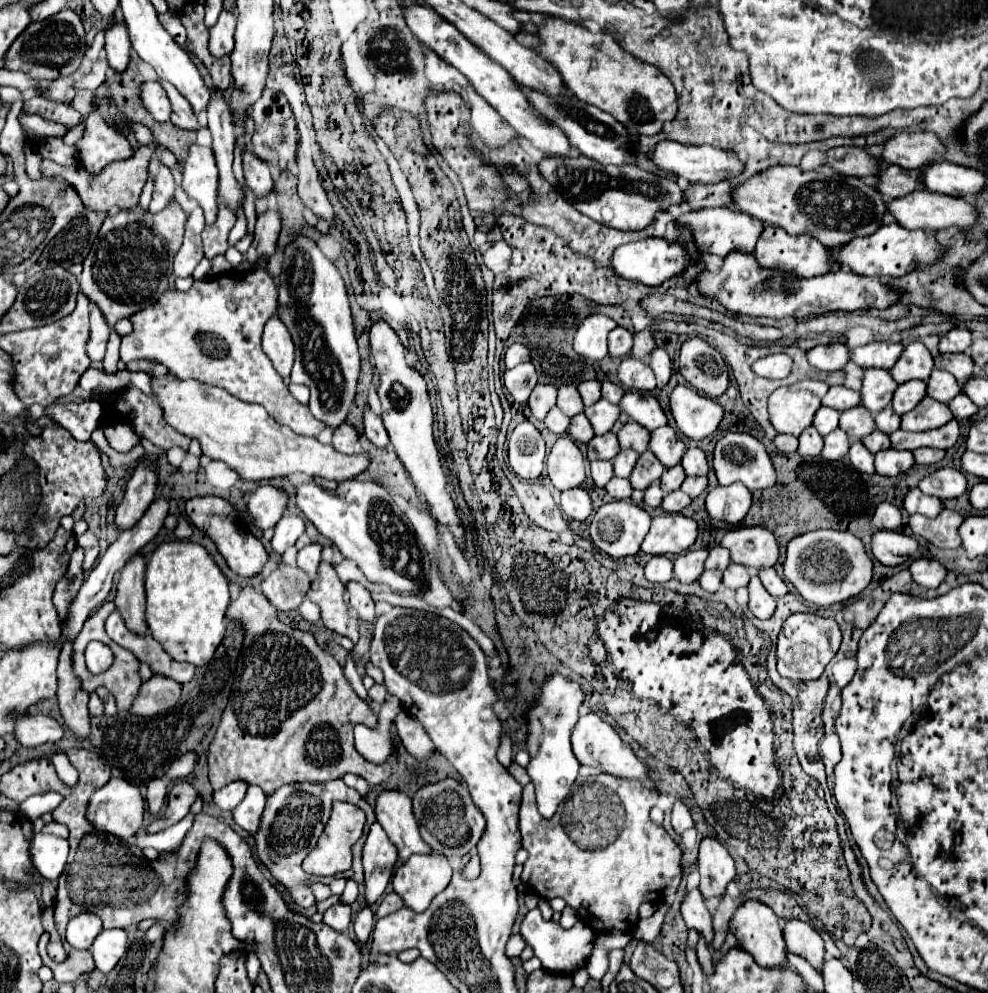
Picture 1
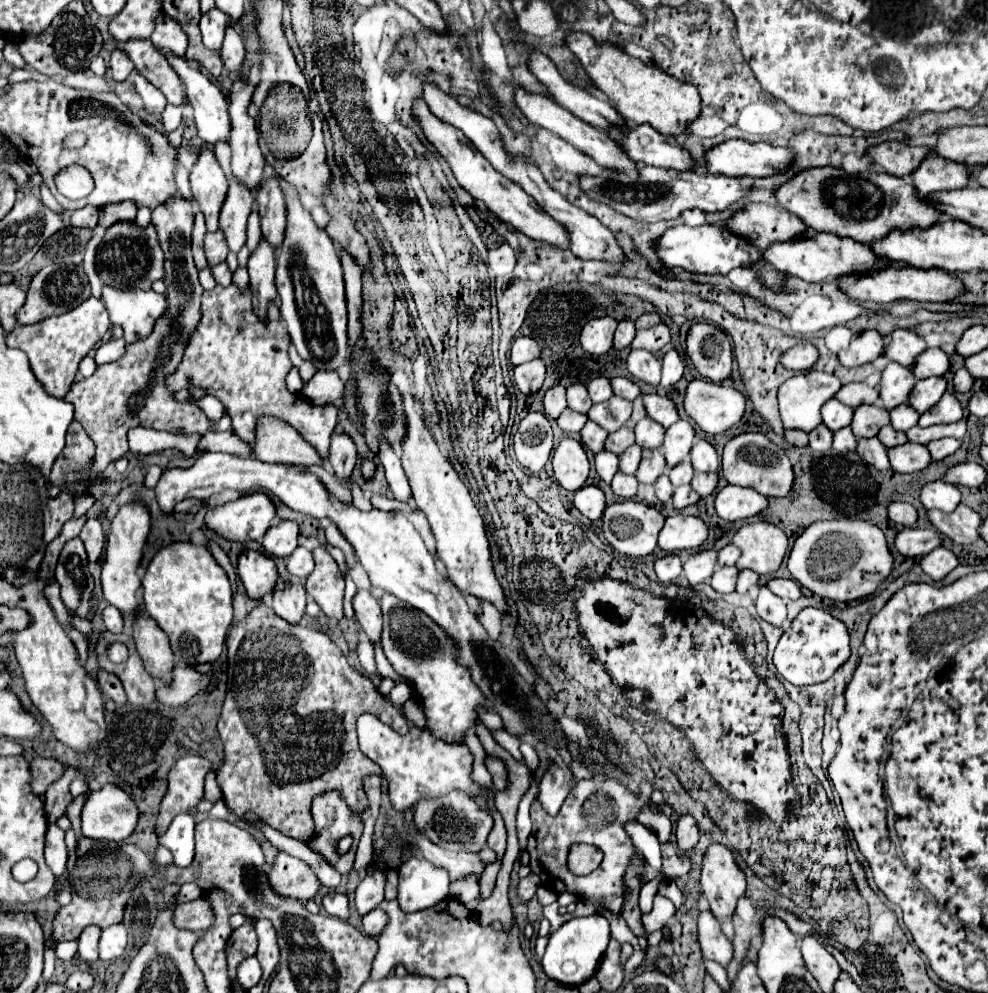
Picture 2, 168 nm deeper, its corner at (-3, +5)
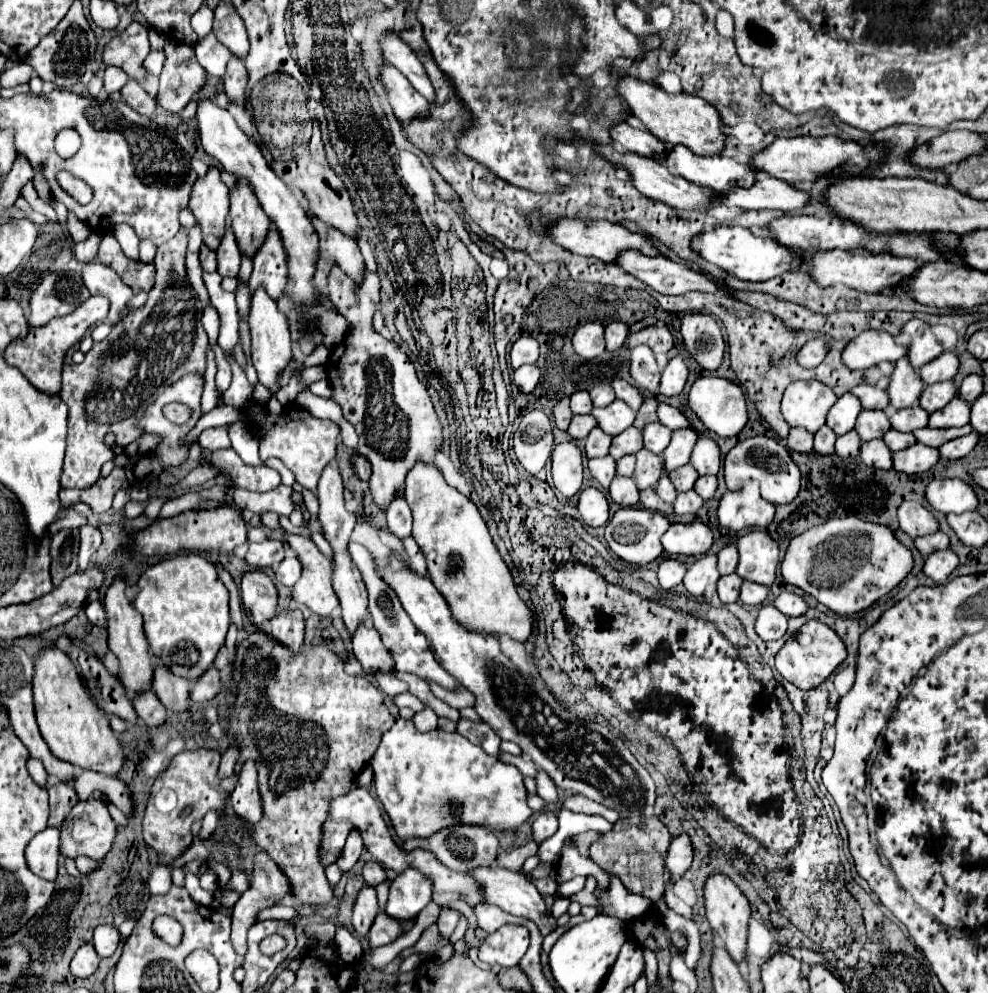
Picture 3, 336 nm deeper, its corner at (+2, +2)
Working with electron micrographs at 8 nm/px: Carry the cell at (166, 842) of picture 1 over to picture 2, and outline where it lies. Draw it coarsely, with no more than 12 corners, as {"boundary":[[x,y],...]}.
{"boundary":[[208,800],[178,814],[158,842],[174,864],[192,864],[194,826],[210,812]]}

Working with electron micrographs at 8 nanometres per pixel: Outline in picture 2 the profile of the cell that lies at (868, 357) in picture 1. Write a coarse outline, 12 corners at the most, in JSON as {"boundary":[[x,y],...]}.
{"boundary":[[910,330],[886,338],[888,360],[910,366],[926,342]]}

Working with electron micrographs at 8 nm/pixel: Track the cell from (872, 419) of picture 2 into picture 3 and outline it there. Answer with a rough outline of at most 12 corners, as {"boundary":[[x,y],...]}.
{"boundary":[[863,411],[855,431],[863,441],[883,437],[891,423],[883,411]]}

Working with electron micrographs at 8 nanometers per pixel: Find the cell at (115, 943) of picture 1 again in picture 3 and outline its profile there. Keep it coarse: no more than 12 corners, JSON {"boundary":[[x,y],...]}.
{"boundary":[[111,923],[93,931],[93,947],[111,957],[119,947],[119,931]]}

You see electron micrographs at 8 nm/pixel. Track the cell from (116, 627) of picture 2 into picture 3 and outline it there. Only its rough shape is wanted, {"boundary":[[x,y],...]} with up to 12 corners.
{"boundary":[[101,599],[85,607],[91,623],[105,627],[105,609]]}

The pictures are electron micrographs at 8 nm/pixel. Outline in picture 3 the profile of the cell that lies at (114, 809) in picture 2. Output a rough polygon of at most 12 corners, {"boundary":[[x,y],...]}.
{"boundary":[[99,799],[79,801],[61,827],[59,853],[101,861],[117,825]]}

